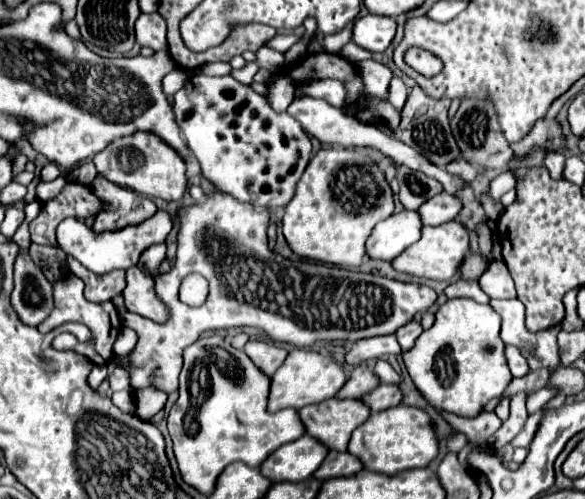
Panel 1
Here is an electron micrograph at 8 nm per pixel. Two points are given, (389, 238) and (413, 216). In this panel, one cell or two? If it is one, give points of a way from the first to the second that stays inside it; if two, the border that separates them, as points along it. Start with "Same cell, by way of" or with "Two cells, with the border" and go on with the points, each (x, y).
Same cell, by way of (405, 232)

